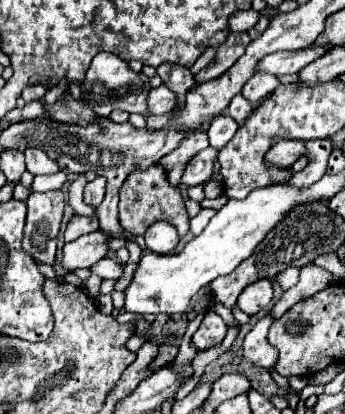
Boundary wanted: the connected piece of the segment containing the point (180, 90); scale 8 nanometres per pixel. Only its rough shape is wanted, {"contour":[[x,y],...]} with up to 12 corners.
{"contour":[[160,64],[158,76],[184,106],[186,90],[194,86],[190,68]]}

